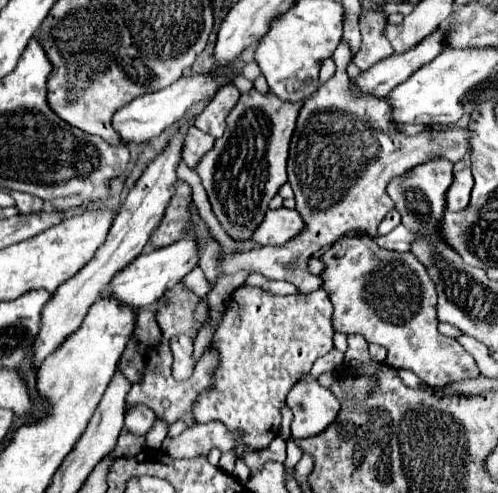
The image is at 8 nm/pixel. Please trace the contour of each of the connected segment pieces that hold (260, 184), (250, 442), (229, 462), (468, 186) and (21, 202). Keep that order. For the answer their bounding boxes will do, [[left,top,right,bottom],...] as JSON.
[[195,88,301,240],[193,286,334,452],[218,450,237,474],[447,168,473,212],[7,190,41,214]]

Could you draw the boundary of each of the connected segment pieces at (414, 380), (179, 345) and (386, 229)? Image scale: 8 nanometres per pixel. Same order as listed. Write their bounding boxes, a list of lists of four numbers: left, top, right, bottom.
[[397,370,423,388],[169,334,194,381],[377,210,399,234]]

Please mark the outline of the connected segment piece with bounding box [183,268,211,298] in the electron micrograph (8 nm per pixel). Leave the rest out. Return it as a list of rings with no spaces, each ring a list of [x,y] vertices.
[[[195,268],[191,274],[187,274],[183,282],[185,282],[185,286],[187,286],[191,292],[195,292],[195,294],[201,296],[201,298],[207,298],[209,292],[211,292],[209,282],[205,280],[205,276],[203,276],[203,272],[201,272],[199,268]]]

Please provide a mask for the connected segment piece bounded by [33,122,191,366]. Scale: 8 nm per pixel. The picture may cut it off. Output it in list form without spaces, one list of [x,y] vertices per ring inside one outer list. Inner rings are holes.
[[[185,124],[181,128],[181,134],[177,134],[169,146],[165,148],[165,152],[161,156],[157,156],[149,166],[147,170],[143,172],[143,176],[137,180],[135,188],[129,192],[125,204],[119,208],[119,214],[109,230],[109,236],[107,236],[107,242],[103,248],[99,248],[99,254],[95,254],[95,258],[83,266],[83,270],[79,270],[79,274],[75,274],[75,278],[69,278],[67,282],[63,282],[63,286],[59,286],[59,290],[53,294],[53,300],[43,308],[43,314],[41,314],[41,330],[35,338],[35,366],[39,366],[43,362],[43,358],[47,358],[47,354],[55,352],[55,348],[73,332],[81,326],[87,310],[91,308],[91,304],[95,300],[99,300],[99,294],[103,294],[113,276],[117,272],[121,272],[125,266],[129,266],[145,248],[145,244],[149,242],[149,236],[151,232],[159,226],[163,214],[165,214],[165,208],[167,208],[167,202],[171,200],[171,190],[175,190],[175,180],[177,180],[177,174],[175,174],[175,168],[181,160],[181,144],[183,144],[183,134],[187,132],[187,128],[191,126]]]

